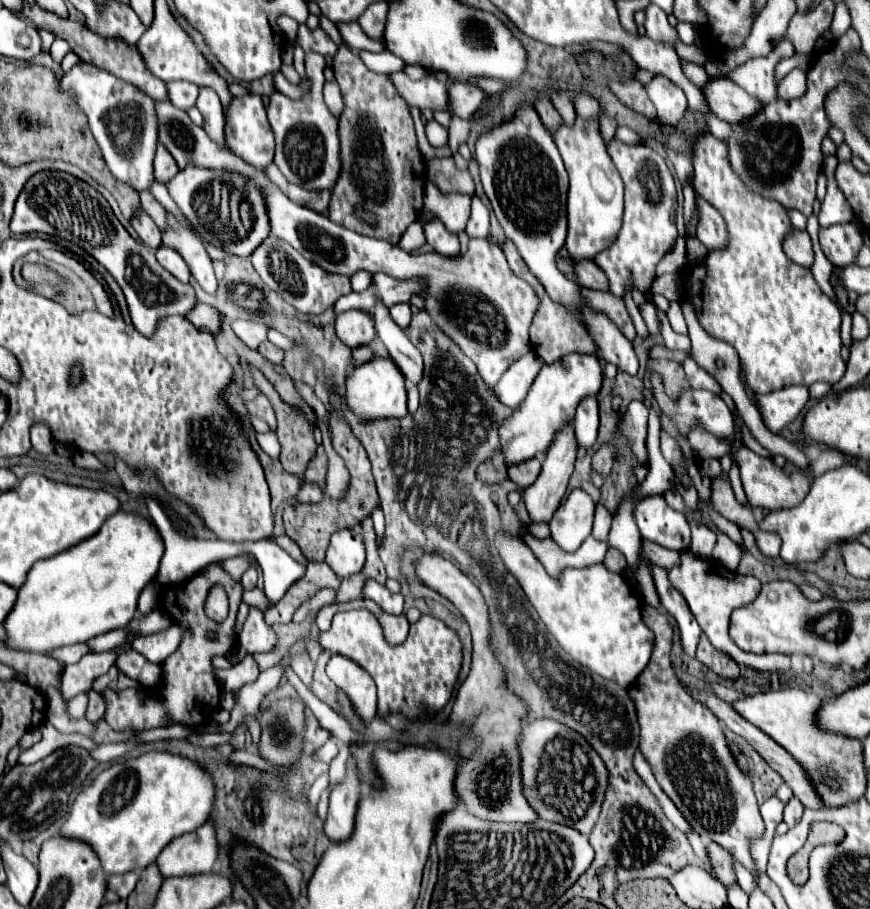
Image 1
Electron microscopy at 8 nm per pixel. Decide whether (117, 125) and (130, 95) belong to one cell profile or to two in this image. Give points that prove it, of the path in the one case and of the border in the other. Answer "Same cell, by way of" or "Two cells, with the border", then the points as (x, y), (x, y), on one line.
Same cell, by way of (121, 109)

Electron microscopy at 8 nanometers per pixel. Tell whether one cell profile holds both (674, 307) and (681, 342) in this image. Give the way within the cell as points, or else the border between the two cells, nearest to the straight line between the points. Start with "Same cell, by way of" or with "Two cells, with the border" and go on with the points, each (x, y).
Two cells, with the border (666, 312), (667, 317), (669, 318), (669, 323), (673, 328), (673, 331), (677, 332), (678, 334), (688, 334)

